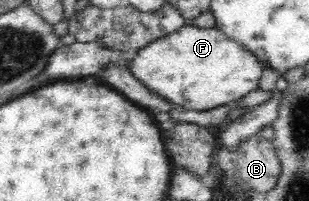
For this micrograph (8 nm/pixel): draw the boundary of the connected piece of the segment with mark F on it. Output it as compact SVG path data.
M186 24L182 25L182 28L177 29L176 32L169 33L168 36L164 36L158 38L158 40L152 41L148 46L141 48L136 51L136 56L131 60L130 67L126 67L138 81L142 81L142 85L146 85L148 89L152 89L152 91L158 93L158 95L162 96L162 99L166 99L170 101L170 103L174 103L174 105L178 105L185 109L192 110L210 110L211 108L216 108L222 105L228 105L233 101L240 100L243 96L246 96L251 90L258 89L258 80L260 80L260 76L262 76L262 72L264 72L264 65L253 53L250 49L241 45L239 41L232 40L226 34L223 34L219 29L214 27L211 28L200 28L199 25Z

